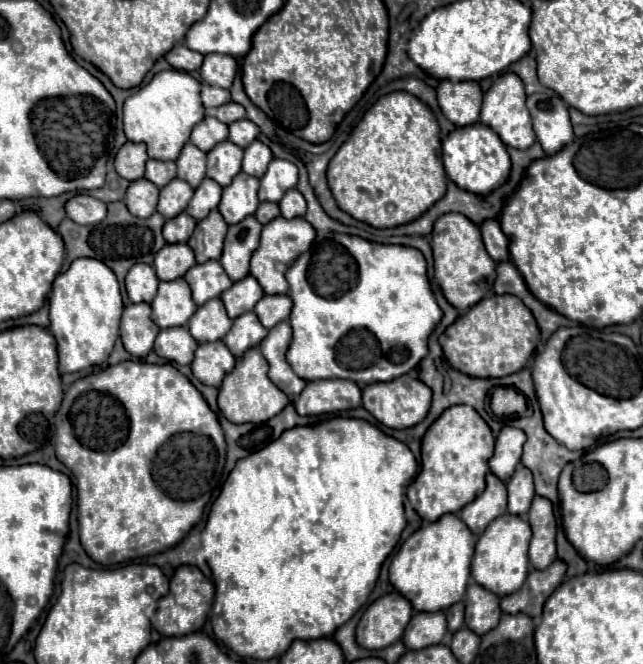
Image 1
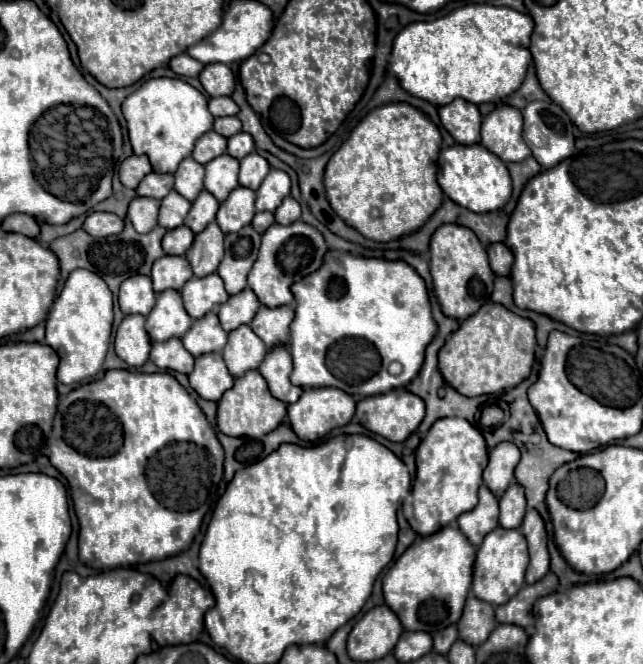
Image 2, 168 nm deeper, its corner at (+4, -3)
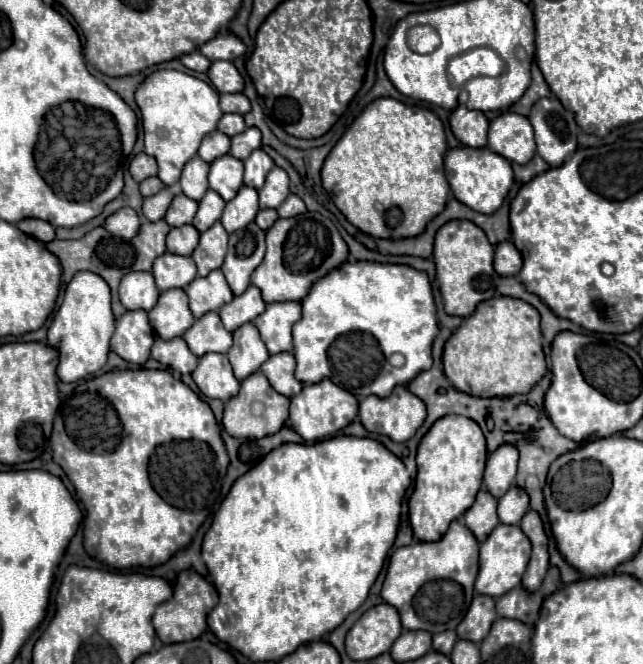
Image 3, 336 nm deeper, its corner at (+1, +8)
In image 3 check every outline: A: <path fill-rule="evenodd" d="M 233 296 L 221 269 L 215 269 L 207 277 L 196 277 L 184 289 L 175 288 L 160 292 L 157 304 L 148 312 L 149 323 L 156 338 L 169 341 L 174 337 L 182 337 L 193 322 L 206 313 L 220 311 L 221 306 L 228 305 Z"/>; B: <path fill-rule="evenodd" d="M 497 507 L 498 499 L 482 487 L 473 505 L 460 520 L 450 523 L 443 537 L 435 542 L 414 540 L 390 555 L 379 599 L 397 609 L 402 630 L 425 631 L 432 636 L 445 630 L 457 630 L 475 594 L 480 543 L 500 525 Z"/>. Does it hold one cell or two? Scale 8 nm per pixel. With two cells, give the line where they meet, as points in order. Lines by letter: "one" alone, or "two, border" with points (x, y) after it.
A: two, border (184, 289), (189, 311), (195, 320)
B: two, border (461, 519), (469, 531), (479, 543)

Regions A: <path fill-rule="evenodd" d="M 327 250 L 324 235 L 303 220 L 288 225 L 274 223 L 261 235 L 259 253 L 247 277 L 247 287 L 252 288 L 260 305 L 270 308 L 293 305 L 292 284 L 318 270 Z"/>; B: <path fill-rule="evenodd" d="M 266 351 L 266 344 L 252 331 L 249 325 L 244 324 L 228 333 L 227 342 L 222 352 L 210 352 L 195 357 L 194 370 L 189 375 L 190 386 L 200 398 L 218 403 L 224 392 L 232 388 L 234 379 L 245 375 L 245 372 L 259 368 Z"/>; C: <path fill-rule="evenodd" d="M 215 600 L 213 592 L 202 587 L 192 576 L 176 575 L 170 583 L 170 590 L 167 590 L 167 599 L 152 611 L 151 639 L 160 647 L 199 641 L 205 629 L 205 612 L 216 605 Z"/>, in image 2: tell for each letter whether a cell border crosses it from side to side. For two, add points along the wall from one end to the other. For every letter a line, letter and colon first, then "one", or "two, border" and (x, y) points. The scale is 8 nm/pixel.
A: one
B: two, border (221, 352), (223, 362), (229, 373), (235, 378)
C: one

